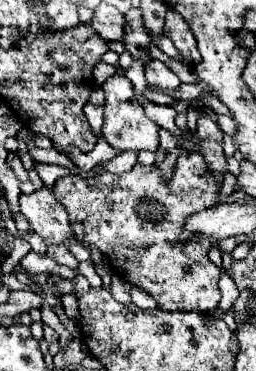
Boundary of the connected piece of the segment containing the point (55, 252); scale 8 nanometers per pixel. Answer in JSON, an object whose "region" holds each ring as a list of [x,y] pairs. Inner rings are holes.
{"region":[[[63,244],[61,246],[55,246],[55,248],[49,248],[47,250],[47,256],[53,258],[55,262],[59,262],[59,264],[65,264],[65,266],[73,268],[73,270],[77,270],[77,266],[79,266],[79,262],[75,260],[75,256]]]}

